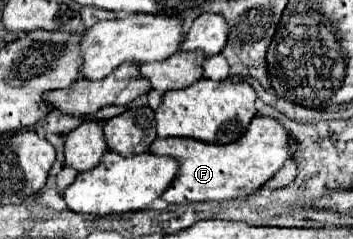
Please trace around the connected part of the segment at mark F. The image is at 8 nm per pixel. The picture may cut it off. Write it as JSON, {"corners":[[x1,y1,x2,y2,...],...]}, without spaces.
{"corners":[[257,115,249,125,249,131,231,145,209,147,209,143,197,143,197,139,155,139,149,147,153,155,173,157,179,163,179,171,171,185,163,193,167,203,193,203,193,201,227,201,247,197,267,183,277,169,291,157,289,135,281,123,271,117]]}

